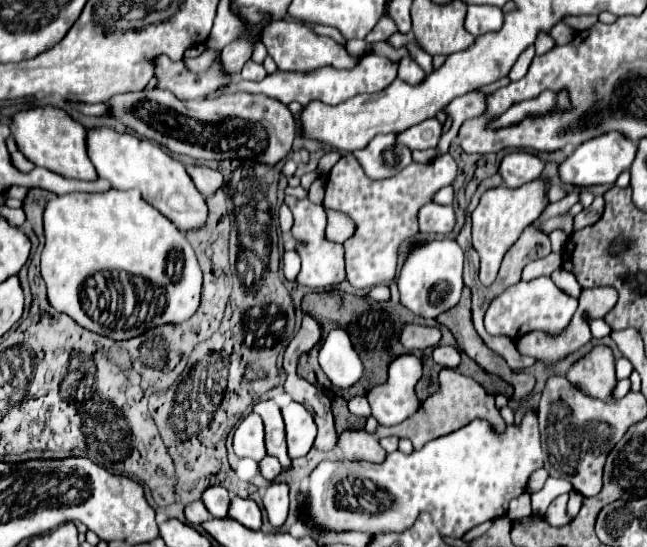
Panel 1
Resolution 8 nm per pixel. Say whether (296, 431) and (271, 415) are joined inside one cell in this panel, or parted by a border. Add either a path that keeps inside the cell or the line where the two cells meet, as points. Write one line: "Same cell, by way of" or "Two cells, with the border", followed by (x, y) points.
Two cells, with the border (281, 409), (286, 431), (286, 444), (288, 447), (288, 454), (291, 459)

